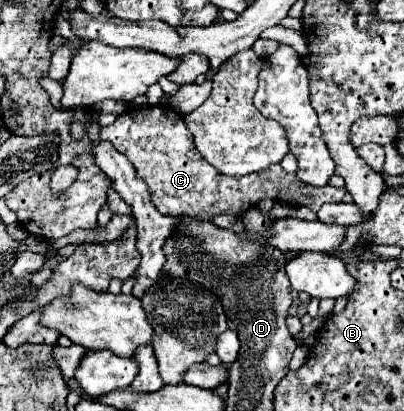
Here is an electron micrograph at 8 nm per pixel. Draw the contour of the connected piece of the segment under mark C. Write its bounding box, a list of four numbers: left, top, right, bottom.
[100,106,346,220]

